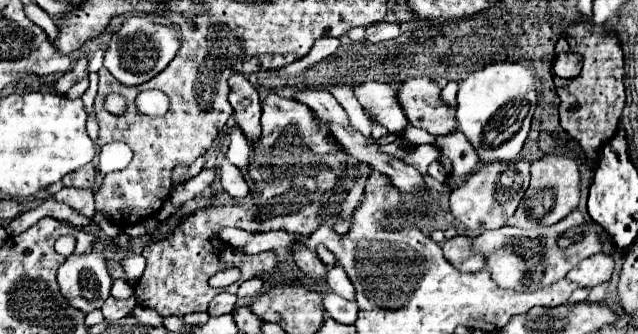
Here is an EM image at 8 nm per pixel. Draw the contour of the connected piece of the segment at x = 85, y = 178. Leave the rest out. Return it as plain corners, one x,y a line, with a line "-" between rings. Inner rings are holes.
94,164
82,166
78,170
74,170
72,174
68,174
62,184
66,188
82,188
82,190
92,190
94,188
94,176
96,176
96,168

